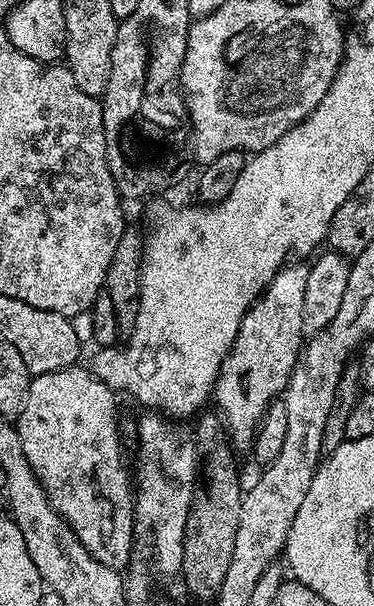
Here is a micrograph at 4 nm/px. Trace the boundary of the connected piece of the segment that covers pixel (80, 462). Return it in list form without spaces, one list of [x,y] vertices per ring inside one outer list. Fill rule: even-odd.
[[[76,363],[64,369],[49,371],[48,373],[37,373],[32,376],[29,395],[25,399],[25,407],[20,411],[17,418],[19,438],[21,439],[21,447],[25,451],[25,459],[29,459],[29,467],[33,467],[33,471],[39,480],[39,485],[47,492],[47,498],[51,501],[51,506],[67,520],[69,527],[77,535],[77,539],[81,539],[81,543],[89,551],[89,555],[93,555],[93,559],[105,563],[105,567],[113,567],[123,571],[126,570],[126,565],[131,561],[131,549],[133,553],[135,507],[133,504],[133,485],[129,477],[127,481],[127,469],[123,466],[123,453],[119,450],[121,434],[119,432],[120,418],[118,416],[115,417],[116,394],[105,383],[101,383],[101,379],[94,377],[90,368],[83,366],[82,369],[81,366],[82,364]]]

